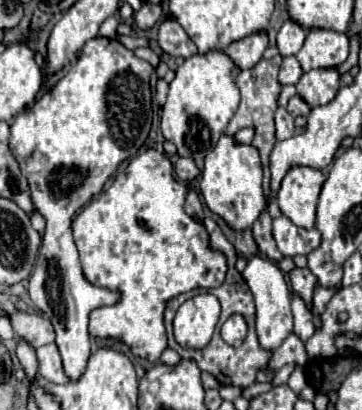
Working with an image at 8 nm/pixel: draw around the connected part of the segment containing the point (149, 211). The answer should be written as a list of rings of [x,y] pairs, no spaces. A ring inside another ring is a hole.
[[[150,148],[144,154],[134,156],[128,166],[116,174],[112,186],[84,206],[72,222],[86,280],[94,286],[120,290],[122,294],[118,304],[90,312],[90,334],[98,338],[120,338],[134,356],[146,358],[150,362],[158,362],[160,354],[166,350],[166,330],[162,322],[166,302],[172,296],[194,288],[220,286],[228,270],[224,254],[210,248],[204,226],[184,212],[186,192],[188,186],[174,176],[174,166],[168,156]]]

